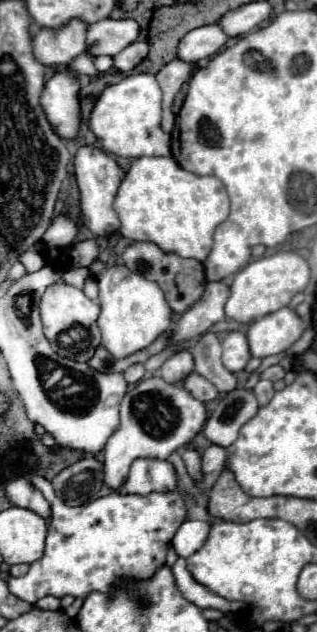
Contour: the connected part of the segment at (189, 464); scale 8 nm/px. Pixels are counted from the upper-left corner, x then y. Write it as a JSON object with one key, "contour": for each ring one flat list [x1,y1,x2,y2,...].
{"contour":[[188,447,188,449,184,451,182,459,184,459,184,463,186,463,186,469,188,469,190,477,192,477,196,483,200,483,200,479,204,477,204,473,202,473,202,465,200,465,200,457,198,457,198,453,196,453,194,449]]}

